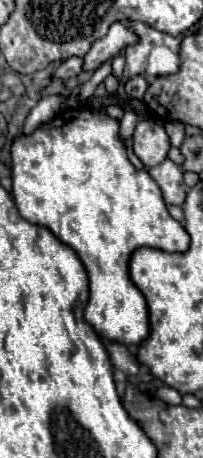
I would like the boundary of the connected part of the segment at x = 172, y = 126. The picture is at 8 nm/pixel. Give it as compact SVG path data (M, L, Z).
M166 122L166 130L168 130L168 136L170 136L172 146L180 148L180 144L182 144L184 138L186 138L186 134L184 134L184 124L182 124L182 122Z

